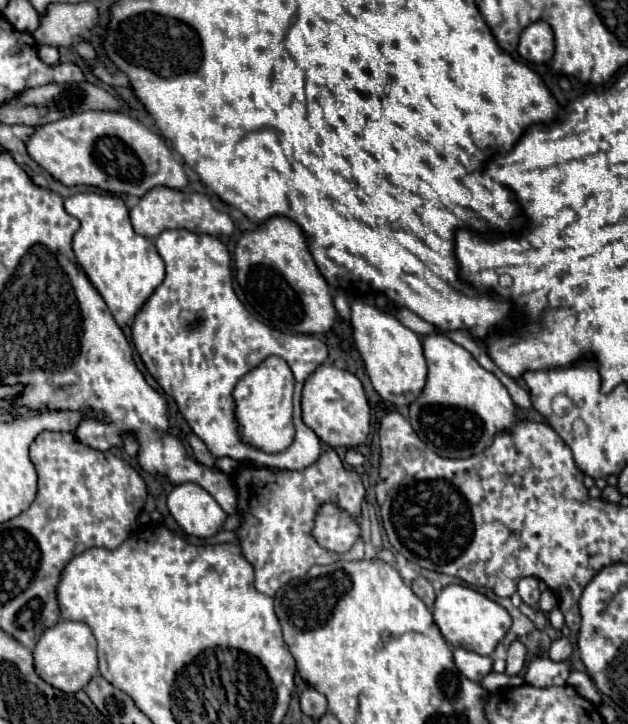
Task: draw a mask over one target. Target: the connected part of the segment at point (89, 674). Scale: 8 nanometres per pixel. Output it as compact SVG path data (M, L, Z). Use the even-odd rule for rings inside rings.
M60 620L56 626L48 628L34 648L34 668L48 684L54 688L72 694L82 690L98 674L98 654L96 638L84 622Z

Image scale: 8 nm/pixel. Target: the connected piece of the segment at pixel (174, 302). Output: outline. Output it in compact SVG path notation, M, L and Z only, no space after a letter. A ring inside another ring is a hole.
M186 228L164 230L154 238L154 246L166 264L166 278L142 304L132 322L132 344L152 378L176 400L178 410L214 458L228 456L238 462L280 470L304 470L314 464L322 446L314 430L302 420L300 398L304 382L328 356L326 344L308 334L284 334L250 316L232 288L230 254L216 236L196 234ZM270 356L284 358L296 378L294 442L276 454L266 454L240 438L232 396L238 380Z

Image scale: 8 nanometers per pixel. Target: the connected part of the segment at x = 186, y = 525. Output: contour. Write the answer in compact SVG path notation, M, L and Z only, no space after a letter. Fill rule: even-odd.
M184 482L168 494L168 510L178 526L192 536L210 538L222 530L226 512L198 484Z

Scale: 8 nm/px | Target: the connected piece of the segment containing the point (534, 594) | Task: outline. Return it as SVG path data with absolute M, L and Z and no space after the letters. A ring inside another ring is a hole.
M522 578L518 582L518 594L522 596L522 600L536 608L538 606L538 600L540 600L540 586L538 586L538 580L536 578Z

